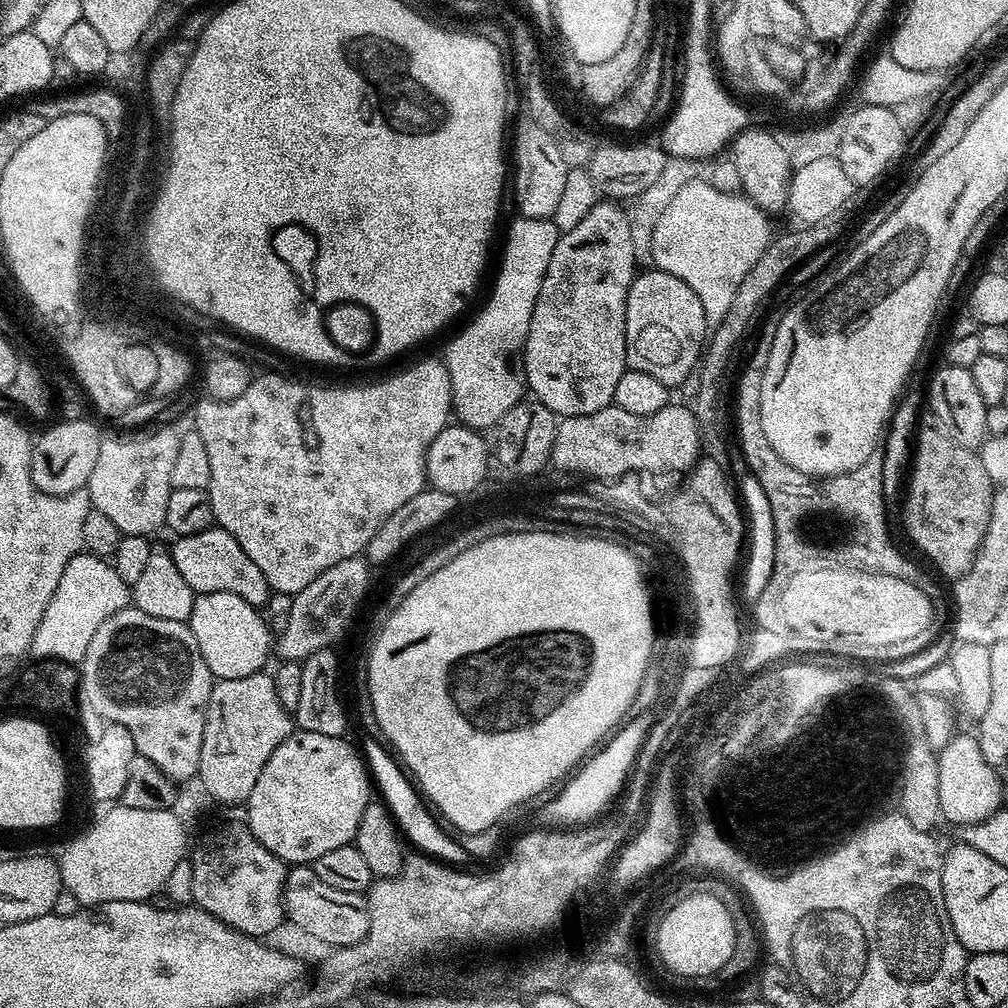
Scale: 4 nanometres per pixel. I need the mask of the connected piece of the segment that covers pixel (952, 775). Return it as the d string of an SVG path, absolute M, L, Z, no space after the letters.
M957 734L945 748L939 749L938 759L938 802L940 815L945 821L949 820L955 826L977 824L1000 811L1002 801L1000 780L996 777L998 772L983 758L975 735Z

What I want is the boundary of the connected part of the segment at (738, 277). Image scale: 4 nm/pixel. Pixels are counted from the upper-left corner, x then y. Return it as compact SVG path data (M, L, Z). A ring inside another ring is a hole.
M688 180L669 198L664 213L657 218L656 225L652 228L652 237L648 240L648 248L652 251L651 267L658 272L674 274L674 278L682 278L682 282L686 282L686 286L690 286L690 290L698 294L702 310L706 310L709 329L714 329L720 325L722 318L726 318L734 302L734 294L738 294L742 278L746 278L754 262L758 262L758 258L774 238L772 224L768 220L771 220L769 213L764 212L746 195L731 196L704 180ZM703 256L716 264L700 264Z

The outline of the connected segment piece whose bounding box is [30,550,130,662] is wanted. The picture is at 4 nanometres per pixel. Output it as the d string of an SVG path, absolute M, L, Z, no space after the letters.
M81 550L77 556L70 558L66 570L62 570L62 582L58 582L58 590L54 590L54 598L50 598L42 614L42 622L38 622L31 655L69 662L83 661L86 646L90 646L90 638L94 638L98 626L129 604L130 585L118 576L118 570L105 557Z

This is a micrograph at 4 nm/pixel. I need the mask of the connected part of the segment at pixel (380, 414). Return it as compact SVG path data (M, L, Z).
M439 359L424 360L397 376L388 376L377 384L348 384L345 388L323 388L320 384L295 384L284 376L260 376L253 379L242 394L233 400L210 399L204 404L204 409L194 416L194 431L202 434L202 443L206 445L206 454L210 454L210 482L207 486L207 494L214 506L214 518L219 527L225 528L231 536L246 550L246 554L266 574L266 582L272 592L285 592L293 597L297 592L306 589L306 586L318 578L324 570L328 570L335 563L343 559L354 559L365 551L374 538L378 526L403 506L410 502L414 494L423 492L426 487L424 475L424 459L430 450L430 442L438 438L443 428L448 427L450 417L453 415L452 387L450 386L450 374L448 367Z

